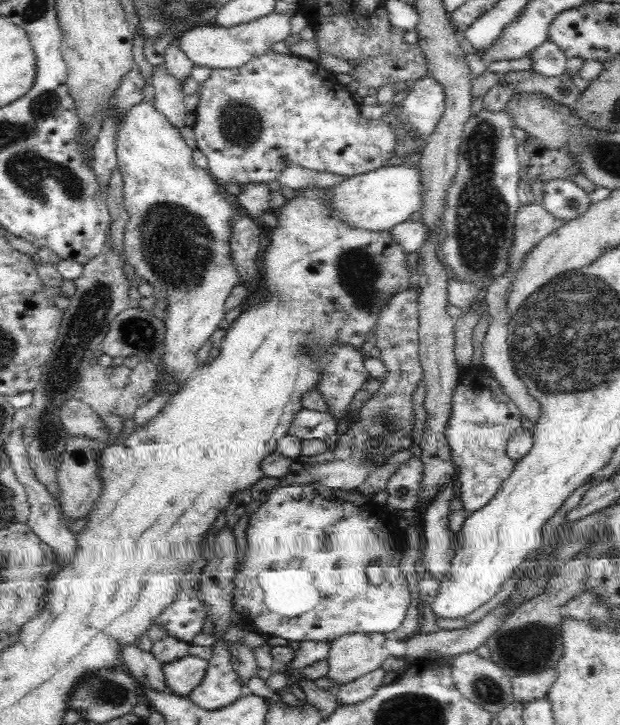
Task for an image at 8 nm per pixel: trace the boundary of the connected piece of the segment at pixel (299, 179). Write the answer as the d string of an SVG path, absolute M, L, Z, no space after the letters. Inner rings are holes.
M284 161L284 166L277 176L278 182L296 190L308 185L316 185L318 187L332 187L336 184L342 184L344 180L348 180L349 176L337 175L328 171L314 172L306 170L302 166L298 166L290 161Z

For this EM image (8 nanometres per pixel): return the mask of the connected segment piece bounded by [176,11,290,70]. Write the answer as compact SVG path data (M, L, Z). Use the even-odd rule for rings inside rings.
M267 13L266 16L256 20L242 23L240 26L229 27L218 26L216 24L204 25L191 28L176 40L180 50L196 66L206 66L206 68L240 68L250 59L266 53L266 50L274 42L284 41L288 37L288 16L278 16L278 14Z

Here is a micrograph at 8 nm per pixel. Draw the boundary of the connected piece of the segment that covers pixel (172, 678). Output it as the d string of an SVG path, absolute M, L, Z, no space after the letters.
M188 653L179 659L164 663L162 670L167 687L178 695L188 697L204 678L207 660Z

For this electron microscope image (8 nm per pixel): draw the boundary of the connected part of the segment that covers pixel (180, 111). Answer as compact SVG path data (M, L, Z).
M165 65L154 68L152 72L152 85L155 96L153 101L154 109L158 110L170 125L175 128L185 126L188 116L184 105L183 88L176 77L168 73Z

